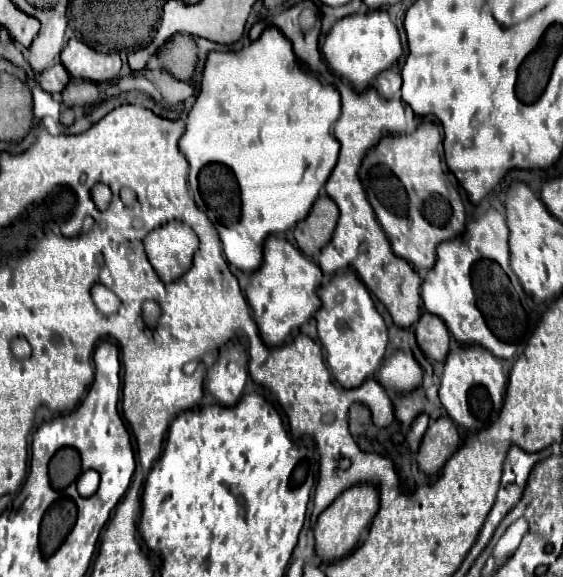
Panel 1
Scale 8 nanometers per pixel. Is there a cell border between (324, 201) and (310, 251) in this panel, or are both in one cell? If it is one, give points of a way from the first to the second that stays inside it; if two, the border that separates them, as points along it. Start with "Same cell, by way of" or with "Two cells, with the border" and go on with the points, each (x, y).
Same cell, by way of (314, 226)

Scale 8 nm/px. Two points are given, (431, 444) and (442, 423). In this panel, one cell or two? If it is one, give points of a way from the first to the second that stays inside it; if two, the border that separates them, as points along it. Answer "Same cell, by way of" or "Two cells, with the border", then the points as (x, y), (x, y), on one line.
Same cell, by way of (438, 437)

